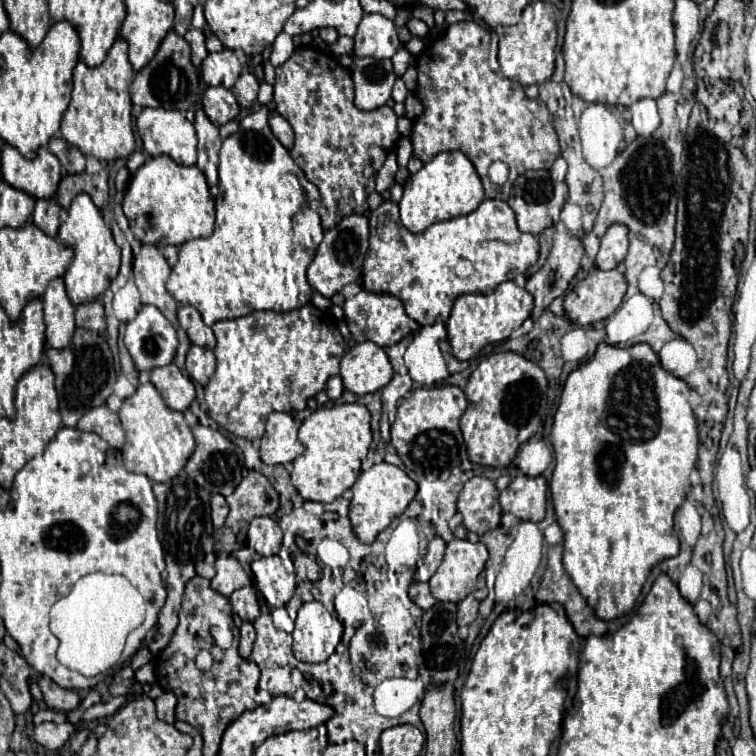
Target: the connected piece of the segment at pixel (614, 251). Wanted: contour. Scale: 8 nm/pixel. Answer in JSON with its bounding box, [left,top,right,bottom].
[597,225,629,271]

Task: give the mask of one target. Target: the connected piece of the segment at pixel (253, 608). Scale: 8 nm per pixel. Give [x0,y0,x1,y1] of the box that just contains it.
[231,585,259,621]

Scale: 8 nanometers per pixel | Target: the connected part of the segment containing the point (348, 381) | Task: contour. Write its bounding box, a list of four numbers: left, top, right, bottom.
[339,341,393,395]

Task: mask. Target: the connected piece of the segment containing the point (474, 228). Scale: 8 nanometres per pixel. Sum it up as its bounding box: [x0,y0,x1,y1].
[363,199,539,325]

